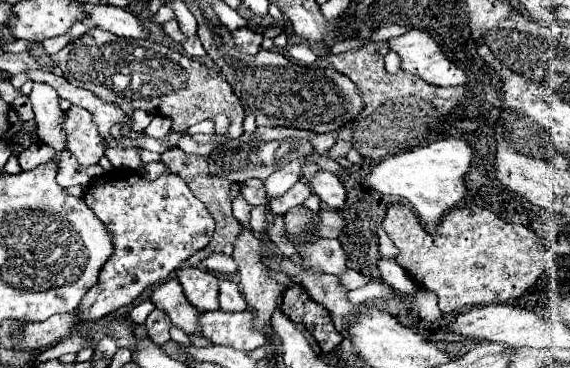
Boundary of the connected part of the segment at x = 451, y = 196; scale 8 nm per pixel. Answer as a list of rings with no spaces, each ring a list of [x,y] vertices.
[[[452,137],[440,139],[382,159],[364,177],[364,185],[380,195],[406,199],[410,207],[418,213],[426,229],[434,231],[444,213],[452,209],[466,195],[464,175],[470,169],[470,161],[472,161],[472,149],[462,139],[452,139]]]

